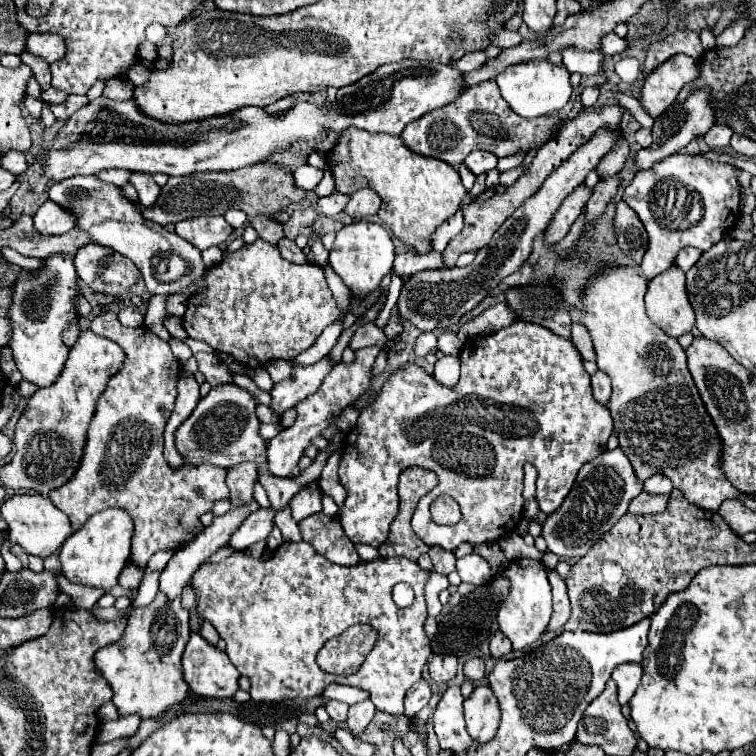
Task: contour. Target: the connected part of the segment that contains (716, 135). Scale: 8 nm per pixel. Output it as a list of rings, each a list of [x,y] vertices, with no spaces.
[[[715,125],[703,139],[709,145],[709,149],[719,151],[719,149],[725,149],[729,145],[731,135],[733,135],[733,131],[727,125]]]

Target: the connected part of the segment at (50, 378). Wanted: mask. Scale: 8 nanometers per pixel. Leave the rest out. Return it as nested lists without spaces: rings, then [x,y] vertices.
[[[51,255],[47,265],[39,269],[35,277],[27,271],[21,271],[17,277],[17,285],[13,289],[13,305],[9,309],[9,319],[13,321],[13,339],[9,347],[21,375],[37,387],[53,385],[67,361],[67,347],[61,337],[71,319],[77,319],[75,295],[79,289],[75,281],[77,275],[73,259],[67,255]]]

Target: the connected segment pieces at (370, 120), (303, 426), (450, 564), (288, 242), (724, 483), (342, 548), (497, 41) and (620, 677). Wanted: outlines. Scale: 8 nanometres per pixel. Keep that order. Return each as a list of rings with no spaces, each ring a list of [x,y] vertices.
[[[395,61],[389,65],[379,67],[375,73],[363,77],[361,81],[341,87],[337,91],[337,99],[331,107],[315,107],[311,103],[297,103],[293,109],[289,109],[281,117],[273,117],[265,113],[259,107],[243,107],[231,115],[225,117],[211,117],[205,121],[195,121],[195,123],[181,123],[181,125],[169,125],[161,123],[155,119],[145,117],[137,105],[129,101],[109,101],[105,95],[93,99],[89,105],[81,107],[79,111],[69,117],[69,121],[61,127],[59,135],[55,137],[53,147],[47,153],[47,167],[45,173],[53,181],[63,181],[67,177],[75,175],[93,175],[103,169],[129,169],[129,171],[143,171],[149,175],[155,173],[165,173],[165,175],[189,175],[189,173],[199,173],[199,171],[229,171],[229,169],[239,169],[247,165],[255,165],[261,159],[269,157],[275,149],[281,147],[291,147],[297,139],[317,139],[321,137],[323,131],[333,129],[335,133],[345,131],[347,127],[359,127],[369,133],[389,133],[389,135],[401,135],[401,131],[415,119],[423,117],[425,113],[439,109],[443,105],[453,103],[461,93],[465,91],[465,81],[463,73],[451,65],[443,63],[431,63],[431,61]]]
[[[365,347],[355,351],[357,361],[355,363],[337,363],[331,373],[325,377],[317,393],[309,395],[301,405],[297,405],[297,421],[287,431],[281,431],[275,439],[271,439],[267,449],[267,469],[269,473],[275,473],[275,477],[289,477],[291,469],[297,465],[299,457],[303,455],[303,449],[311,445],[311,439],[321,435],[325,427],[333,423],[333,417],[337,417],[345,407],[353,405],[371,385],[371,365],[377,357],[377,347]]]
[[[431,547],[429,549],[429,557],[433,561],[433,569],[441,575],[449,575],[451,571],[455,571],[455,555],[451,551],[445,551],[441,547]]]
[[[281,239],[277,243],[281,255],[287,259],[287,261],[293,261],[293,263],[307,263],[307,255],[295,245],[293,239]]]
[[[603,265],[597,269],[597,275],[583,287],[581,293],[583,317],[579,323],[585,325],[585,329],[593,339],[593,347],[597,353],[597,367],[609,375],[613,385],[613,393],[607,403],[607,409],[611,411],[613,417],[613,427],[619,437],[619,447],[629,457],[641,481],[661,471],[673,481],[677,489],[681,489],[681,493],[691,503],[709,511],[717,511],[725,499],[735,499],[739,491],[727,481],[727,477],[721,471],[719,465],[721,439],[691,379],[685,351],[681,349],[677,339],[667,337],[661,329],[657,329],[649,321],[643,303],[645,291],[647,291],[647,281],[637,273],[635,267]]]
[[[315,513],[305,517],[299,523],[303,541],[311,543],[317,553],[327,557],[331,563],[339,565],[357,565],[361,559],[355,551],[355,545],[345,537],[341,529],[341,521],[337,517],[327,517],[323,513]]]
[[[507,29],[499,31],[499,33],[493,37],[493,45],[497,45],[497,47],[515,47],[515,45],[519,45],[521,41],[523,41],[523,37],[521,37],[519,33],[513,33],[513,31],[507,31]]]
[[[625,663],[625,665],[617,665],[617,669],[613,671],[611,679],[617,683],[619,687],[619,703],[627,705],[631,701],[631,697],[635,695],[635,689],[641,681],[643,675],[643,667],[641,663]]]

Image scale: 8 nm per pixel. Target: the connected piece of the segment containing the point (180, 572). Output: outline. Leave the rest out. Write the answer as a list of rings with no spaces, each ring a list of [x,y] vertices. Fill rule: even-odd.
[[[253,499],[249,505],[243,505],[243,507],[235,507],[235,509],[231,509],[231,511],[227,511],[225,515],[221,515],[221,517],[215,517],[213,519],[213,523],[209,525],[209,527],[205,527],[189,545],[185,545],[185,549],[179,549],[177,551],[177,555],[167,563],[167,567],[163,569],[163,573],[161,573],[161,581],[159,581],[159,589],[173,601],[175,597],[179,597],[181,595],[181,591],[183,591],[183,587],[191,581],[191,577],[193,577],[193,573],[217,551],[217,549],[221,549],[223,545],[225,545],[225,541],[229,541],[229,537],[241,527],[241,523],[245,521],[245,517],[249,517],[251,513],[255,513],[259,509],[259,503]]]

